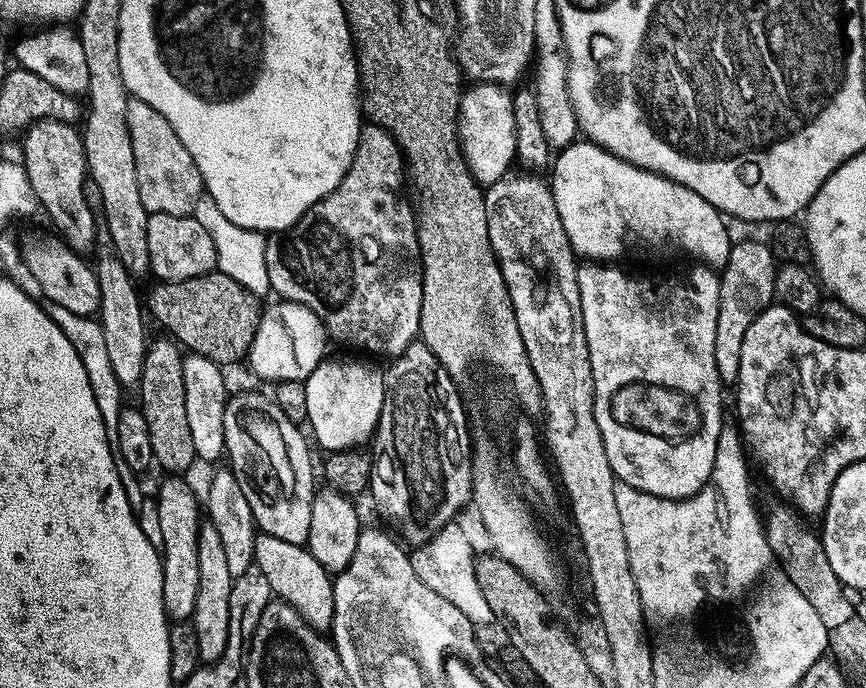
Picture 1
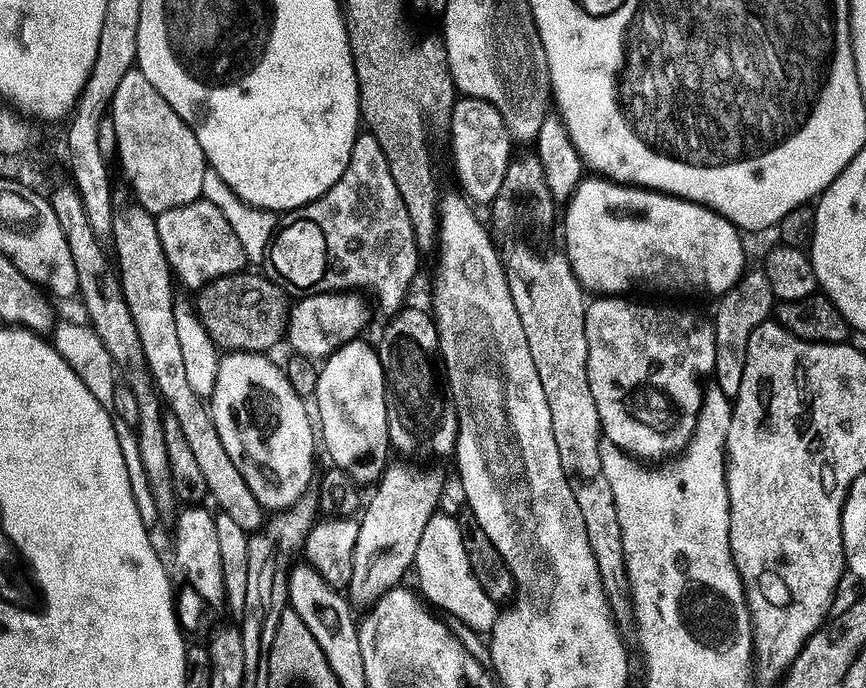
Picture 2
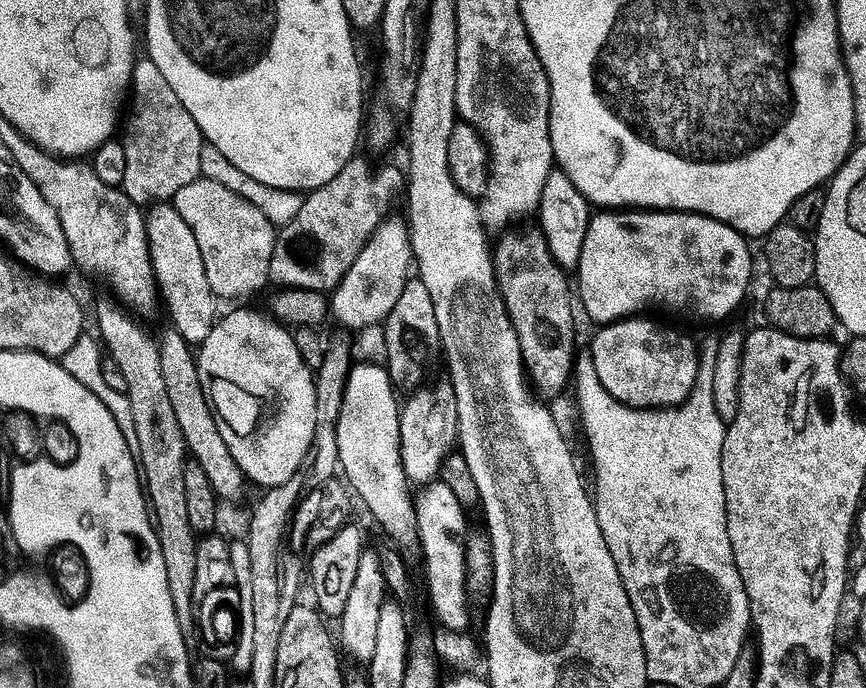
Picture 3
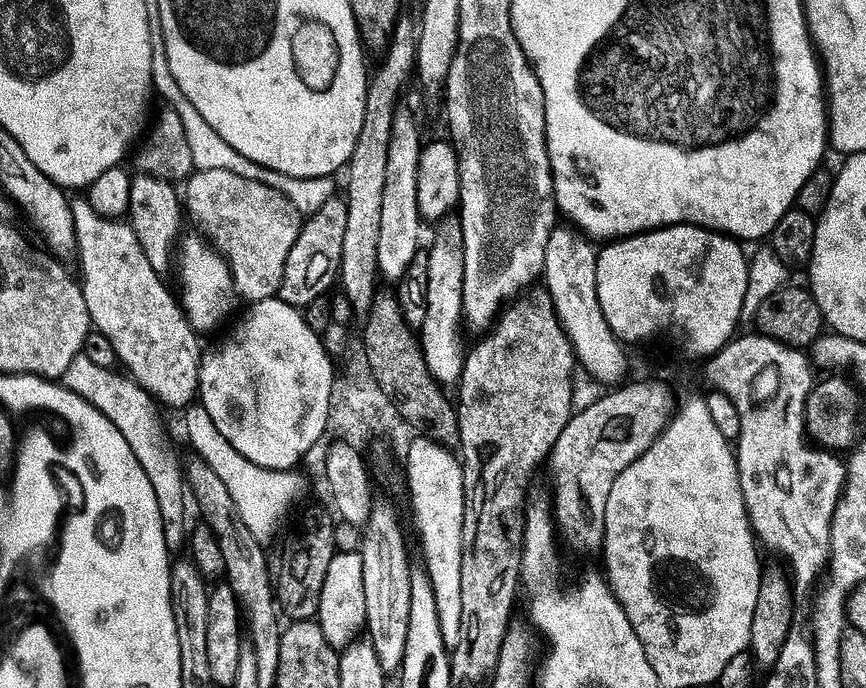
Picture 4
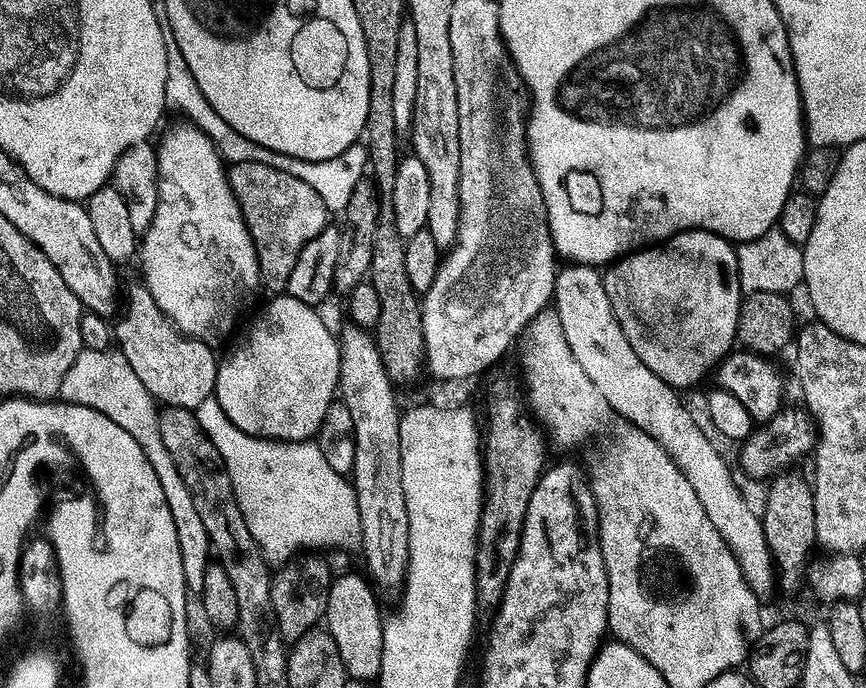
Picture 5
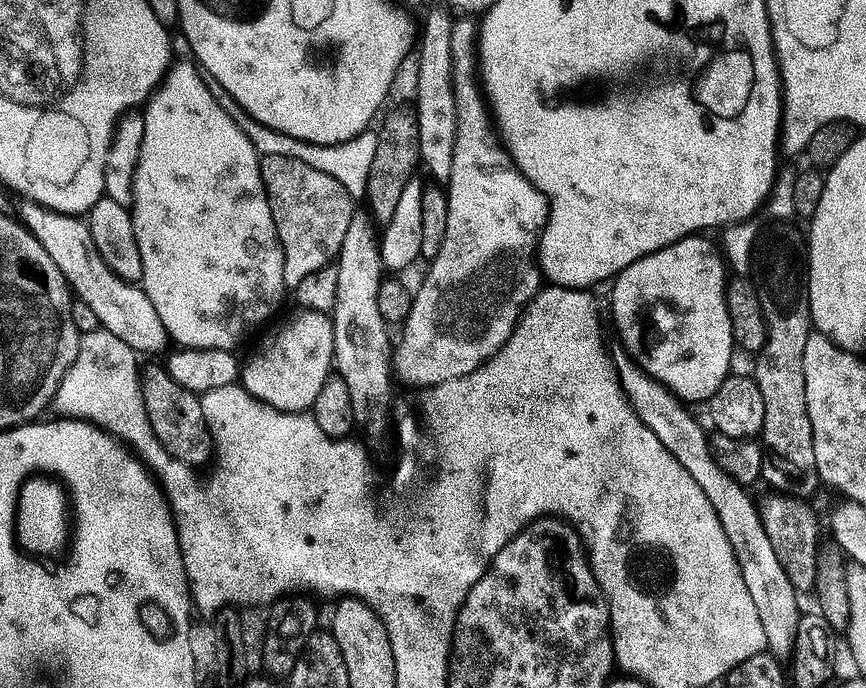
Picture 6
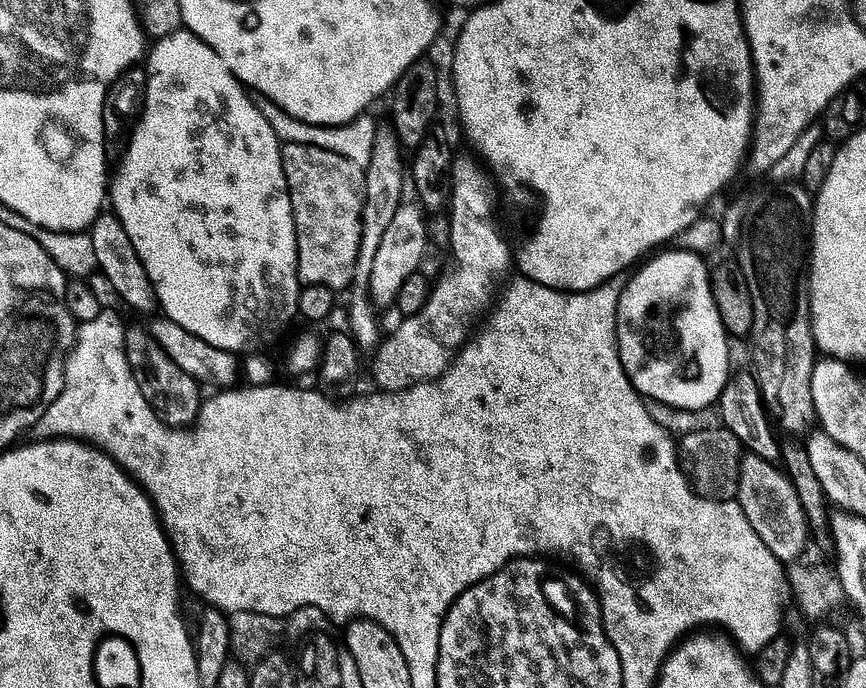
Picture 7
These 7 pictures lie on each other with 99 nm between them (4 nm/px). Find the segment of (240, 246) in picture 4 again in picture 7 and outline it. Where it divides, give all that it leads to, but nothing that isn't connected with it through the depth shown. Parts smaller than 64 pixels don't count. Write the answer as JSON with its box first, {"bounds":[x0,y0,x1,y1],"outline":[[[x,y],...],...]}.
{"bounds":[280,144,367,293],"outline":[[[284,144],[280,153],[298,234],[300,283],[343,293],[351,288],[355,278],[355,264],[362,242],[363,210],[367,202],[365,169],[350,162],[350,158],[342,158],[342,154],[318,146]]]}

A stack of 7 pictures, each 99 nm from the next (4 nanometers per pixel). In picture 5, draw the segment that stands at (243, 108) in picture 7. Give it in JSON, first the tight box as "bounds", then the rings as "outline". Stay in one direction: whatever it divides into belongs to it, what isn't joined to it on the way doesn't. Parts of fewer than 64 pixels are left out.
{"bounds":[138,122,262,346],"outline":[[[191,122],[176,124],[164,136],[164,141],[159,141],[158,170],[160,171],[160,205],[158,214],[154,214],[154,226],[142,238],[142,243],[138,248],[138,264],[144,267],[144,278],[142,284],[148,288],[153,295],[154,301],[161,308],[162,313],[172,320],[173,325],[180,333],[188,336],[192,340],[201,340],[211,346],[218,345],[219,340],[224,340],[236,328],[236,323],[247,314],[252,308],[252,303],[256,300],[256,295],[262,292],[262,281],[260,279],[260,259],[256,253],[256,244],[252,241],[252,235],[248,229],[247,222],[244,221],[244,211],[240,208],[240,203],[236,200],[236,195],[232,193],[232,186],[228,182],[229,169],[226,161],[218,147],[215,139],[211,140],[209,133],[203,128],[197,128]]]}

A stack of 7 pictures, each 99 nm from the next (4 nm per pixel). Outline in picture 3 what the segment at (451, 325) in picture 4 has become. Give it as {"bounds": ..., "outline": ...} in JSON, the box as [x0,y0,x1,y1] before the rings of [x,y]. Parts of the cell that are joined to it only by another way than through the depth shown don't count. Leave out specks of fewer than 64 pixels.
{"bounds":[400,382,459,486],"outline":[[[444,382],[434,392],[414,392],[407,400],[400,414],[403,468],[409,483],[427,486],[441,475],[444,461],[453,453],[459,441],[457,394],[450,382]]]}

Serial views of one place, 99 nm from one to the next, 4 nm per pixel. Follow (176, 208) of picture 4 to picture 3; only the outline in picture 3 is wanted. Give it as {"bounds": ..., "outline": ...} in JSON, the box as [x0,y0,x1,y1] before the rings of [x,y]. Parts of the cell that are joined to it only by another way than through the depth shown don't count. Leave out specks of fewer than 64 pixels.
{"bounds":[146,202,218,345],"outline":[[[157,202],[151,205],[147,209],[146,219],[156,283],[159,284],[163,307],[168,307],[171,327],[188,345],[202,345],[216,325],[218,298],[212,293],[210,278],[206,278],[206,262],[202,262],[198,238],[194,238],[194,230],[186,226],[186,218],[178,214],[175,203]]]}

